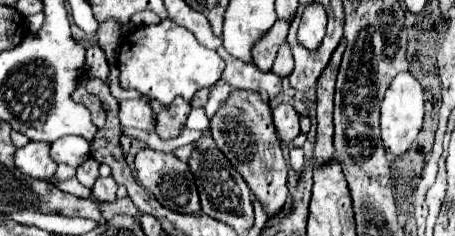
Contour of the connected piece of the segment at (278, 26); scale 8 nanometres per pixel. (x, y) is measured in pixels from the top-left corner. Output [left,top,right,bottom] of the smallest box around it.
[251,20,289,68]

